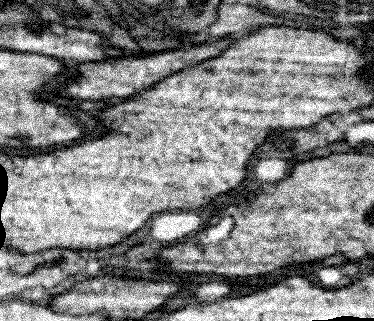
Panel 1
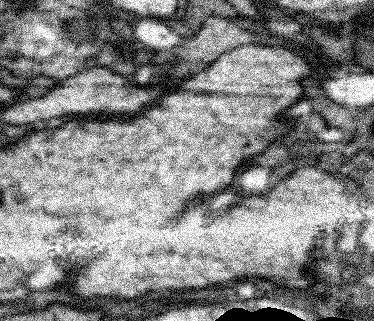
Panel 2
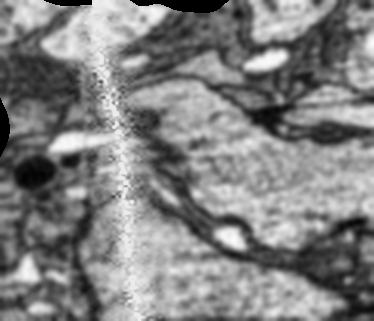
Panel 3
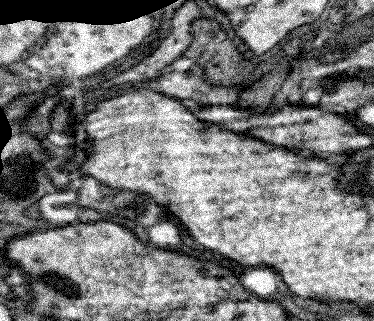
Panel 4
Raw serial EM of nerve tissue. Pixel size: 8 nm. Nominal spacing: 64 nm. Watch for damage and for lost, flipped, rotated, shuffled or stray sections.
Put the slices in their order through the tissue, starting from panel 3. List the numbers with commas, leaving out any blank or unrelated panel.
3, 2, 4, 1

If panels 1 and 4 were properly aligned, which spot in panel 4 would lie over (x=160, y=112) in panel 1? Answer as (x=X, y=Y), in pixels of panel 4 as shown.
(x=263, y=171)

